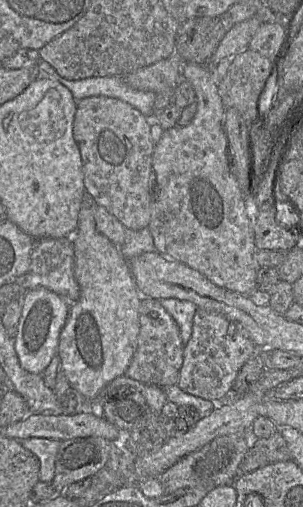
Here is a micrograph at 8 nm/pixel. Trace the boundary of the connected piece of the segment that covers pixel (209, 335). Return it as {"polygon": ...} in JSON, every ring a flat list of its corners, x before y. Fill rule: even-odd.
{"polygon":[[197,309,193,318,192,335,184,346,183,364,177,386,186,393,222,402,232,393,233,382,242,366,259,349,246,336,238,324,222,315]]}

